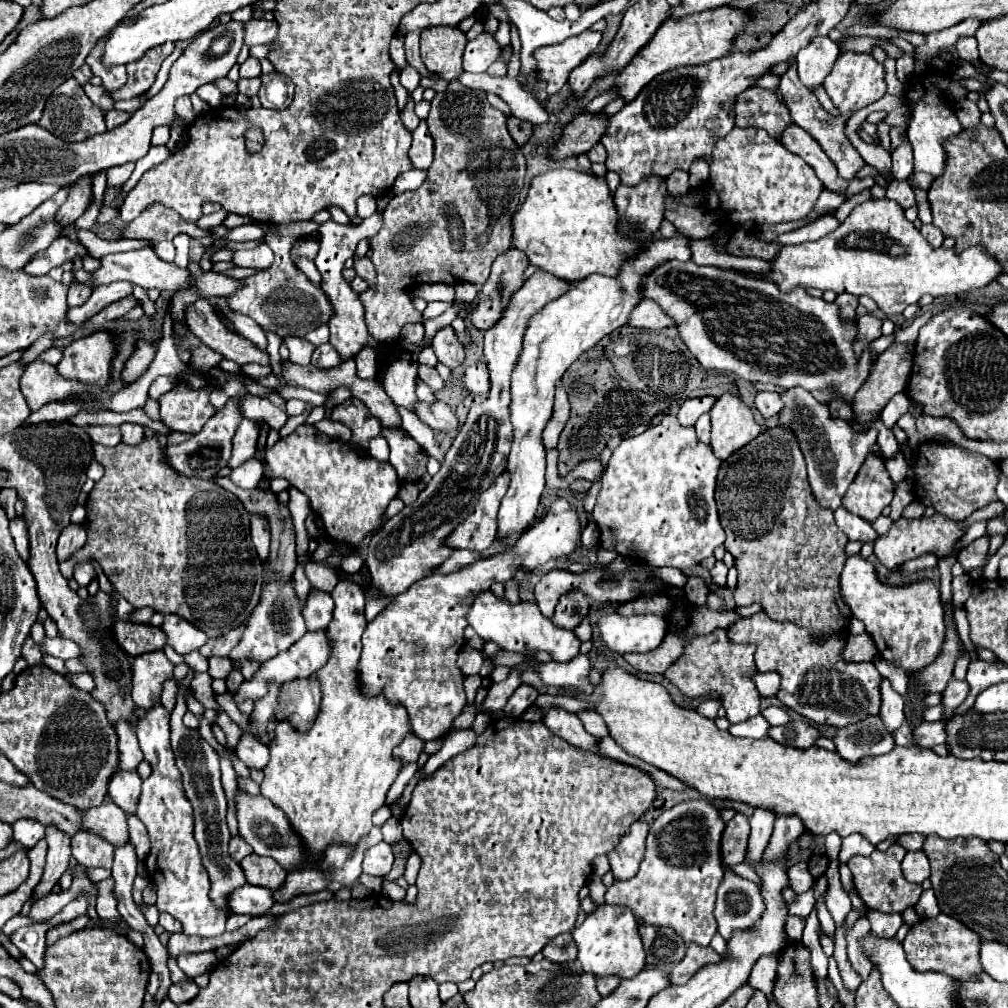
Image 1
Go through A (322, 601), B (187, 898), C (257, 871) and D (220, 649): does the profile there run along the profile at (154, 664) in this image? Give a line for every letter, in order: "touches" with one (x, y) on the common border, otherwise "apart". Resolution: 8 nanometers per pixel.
A: apart
B: touches (152, 703)
C: apart
D: apart

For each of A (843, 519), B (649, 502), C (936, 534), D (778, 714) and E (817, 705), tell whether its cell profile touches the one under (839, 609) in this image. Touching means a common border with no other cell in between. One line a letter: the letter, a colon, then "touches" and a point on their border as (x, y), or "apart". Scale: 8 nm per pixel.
A: touches (840, 528)
B: touches (716, 505)
C: apart
D: apart
E: touches (800, 626)

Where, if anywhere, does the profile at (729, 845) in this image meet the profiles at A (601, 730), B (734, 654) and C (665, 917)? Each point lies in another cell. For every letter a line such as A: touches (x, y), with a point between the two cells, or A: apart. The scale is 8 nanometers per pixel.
A: apart
B: apart
C: touches (719, 847)

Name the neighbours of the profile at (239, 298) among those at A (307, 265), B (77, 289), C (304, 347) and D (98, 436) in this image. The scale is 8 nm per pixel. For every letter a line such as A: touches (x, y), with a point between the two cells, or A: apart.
A: touches (305, 273)
B: apart
C: touches (294, 336)
D: apart

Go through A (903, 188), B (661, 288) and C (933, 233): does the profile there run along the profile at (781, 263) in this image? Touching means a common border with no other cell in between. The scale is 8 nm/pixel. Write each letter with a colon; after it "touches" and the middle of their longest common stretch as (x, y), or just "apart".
A: touches (895, 203)
B: touches (775, 284)
C: touches (928, 241)

